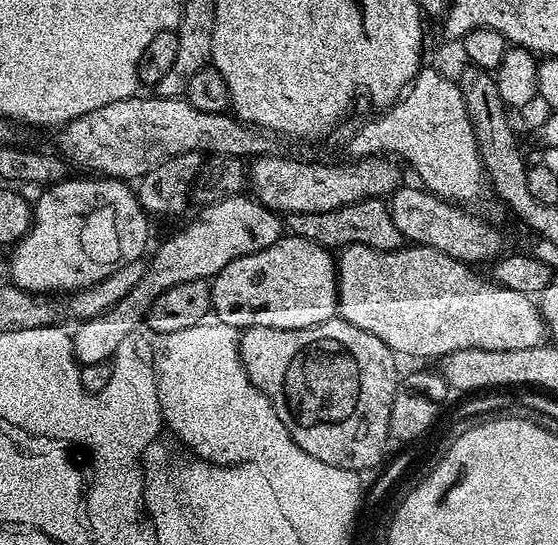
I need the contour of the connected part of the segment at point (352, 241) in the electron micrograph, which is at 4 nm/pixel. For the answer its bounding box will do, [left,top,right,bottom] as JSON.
[284,197,404,253]

